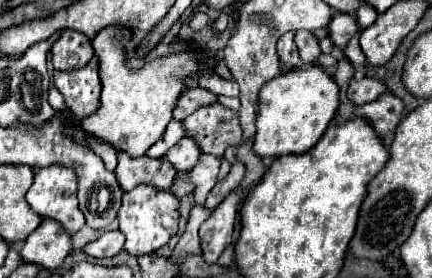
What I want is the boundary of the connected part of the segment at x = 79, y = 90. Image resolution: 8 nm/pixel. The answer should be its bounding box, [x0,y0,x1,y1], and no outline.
[53,56,101,118]

